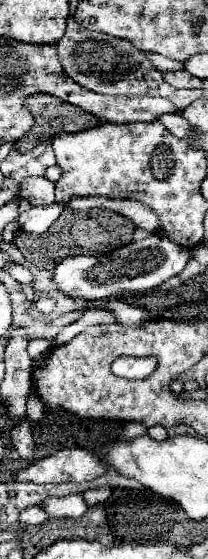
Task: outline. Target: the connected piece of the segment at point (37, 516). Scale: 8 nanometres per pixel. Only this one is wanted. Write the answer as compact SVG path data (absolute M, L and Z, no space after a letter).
M29 507L29 509L25 509L23 513L21 513L21 523L25 523L25 525L39 525L39 523L45 523L45 521L49 521L51 517L41 509L41 507Z

